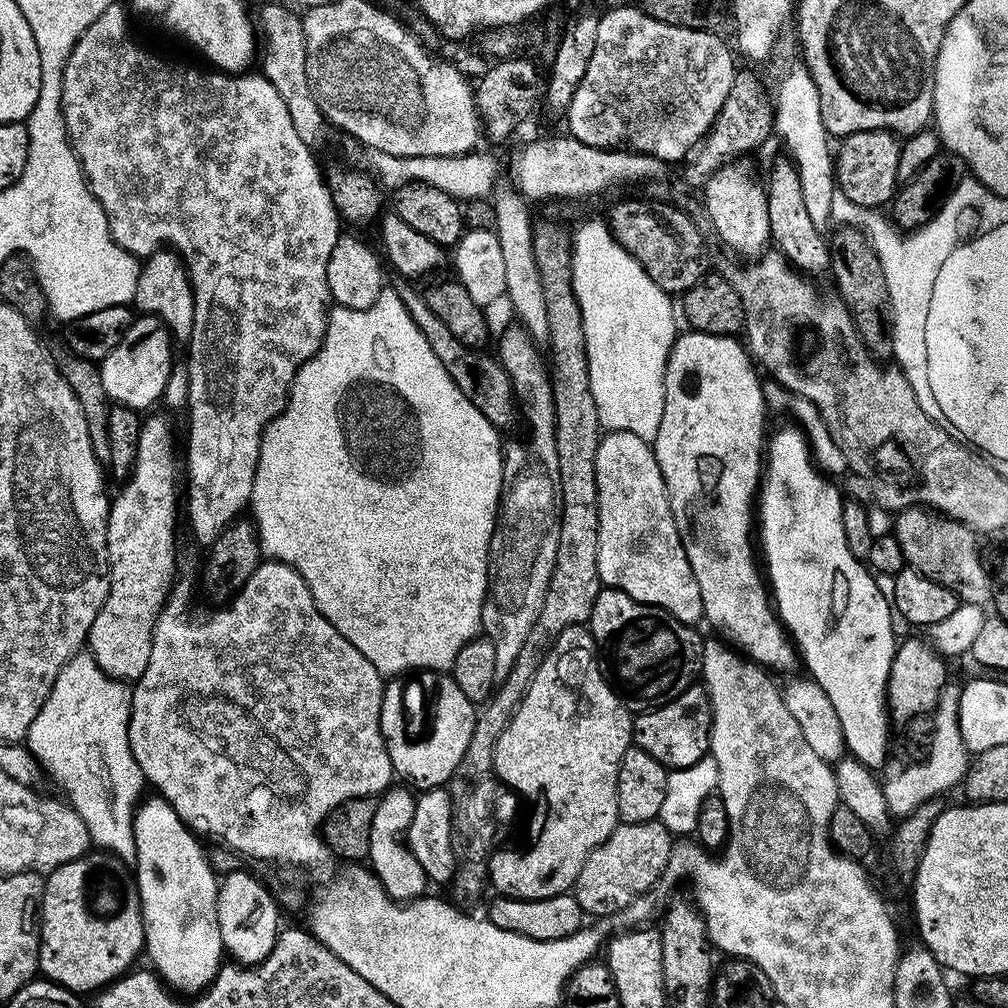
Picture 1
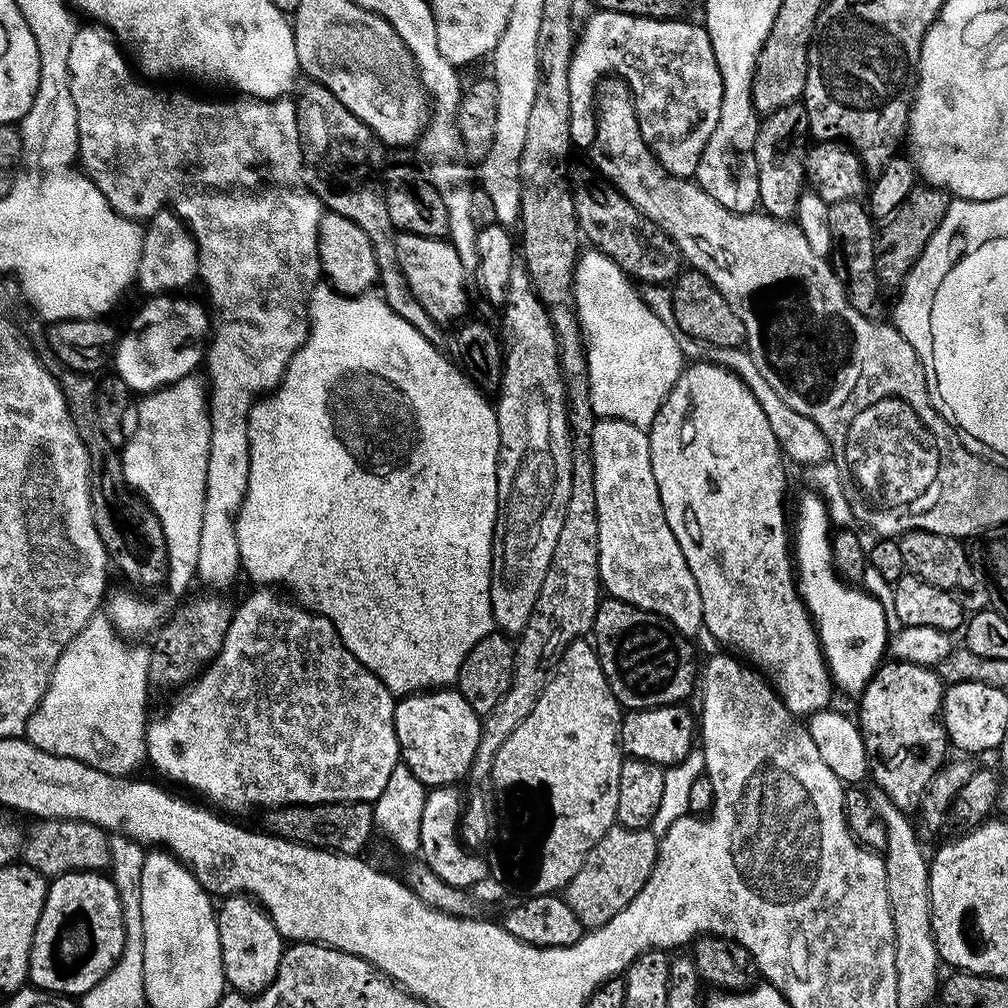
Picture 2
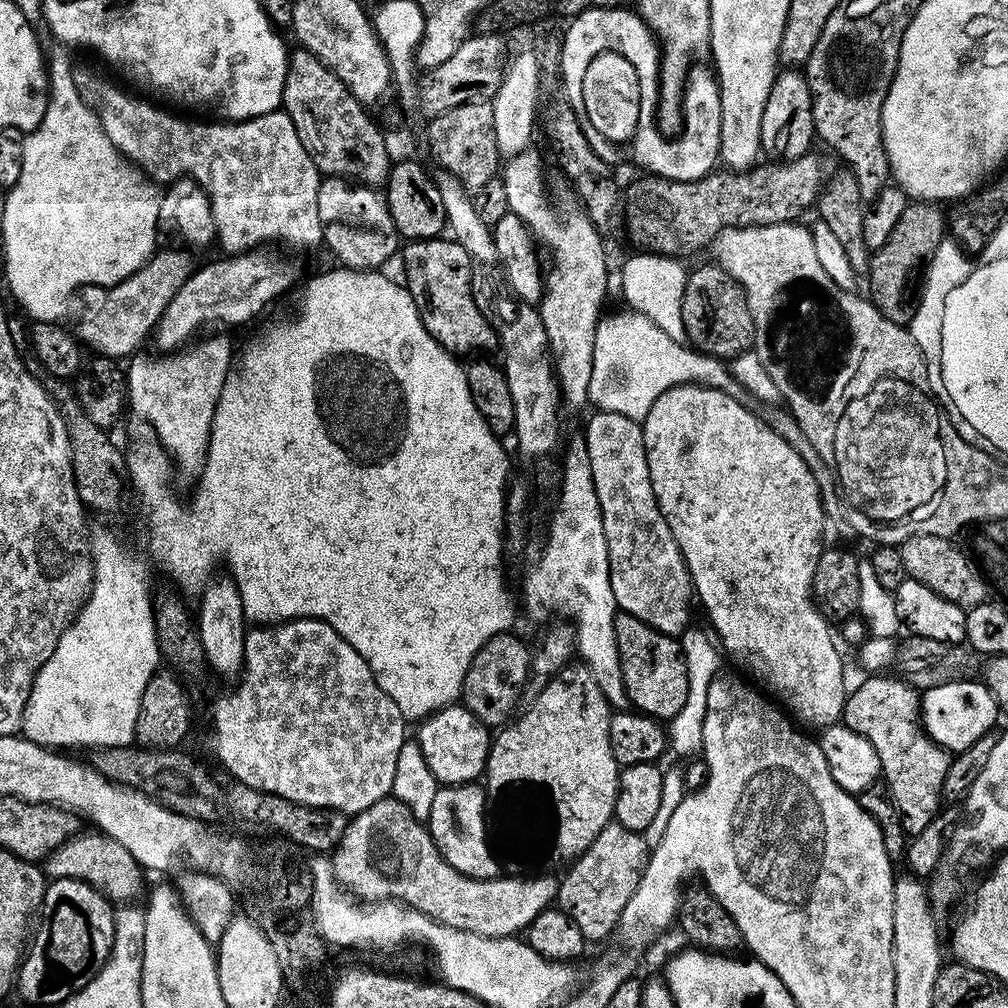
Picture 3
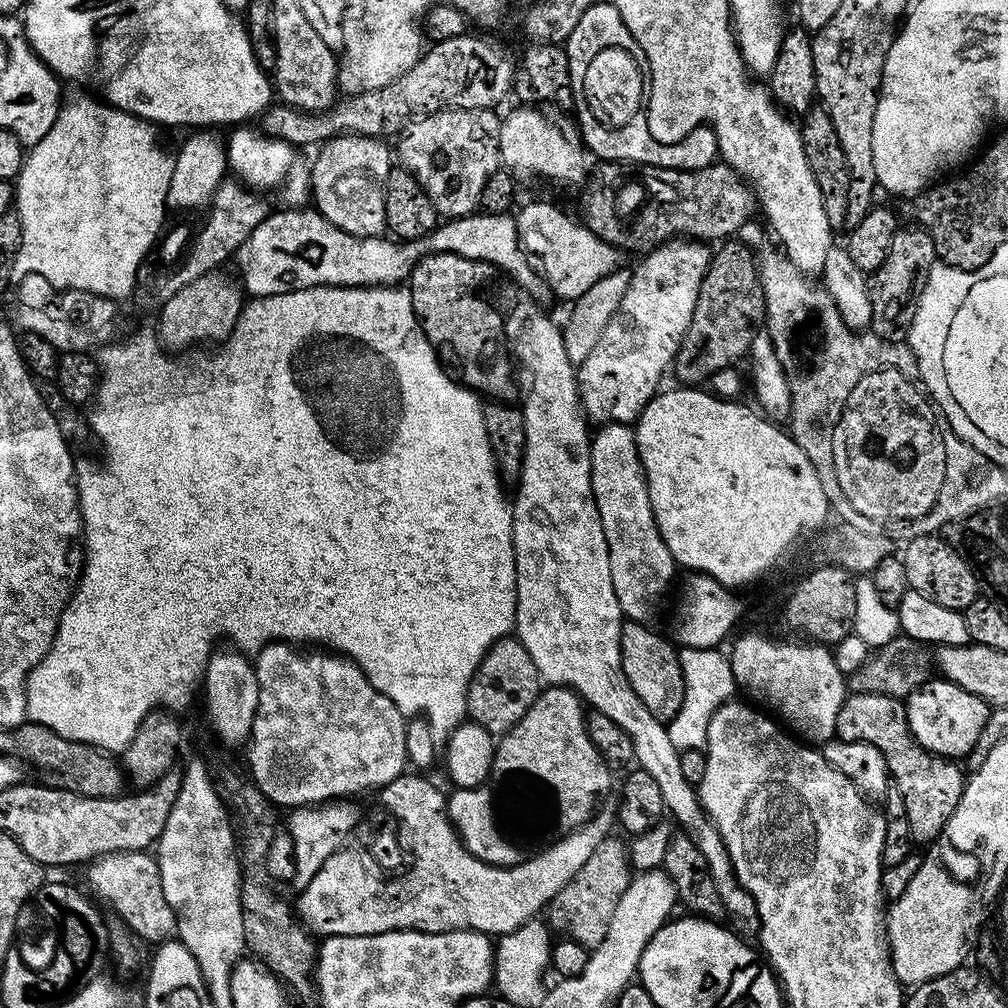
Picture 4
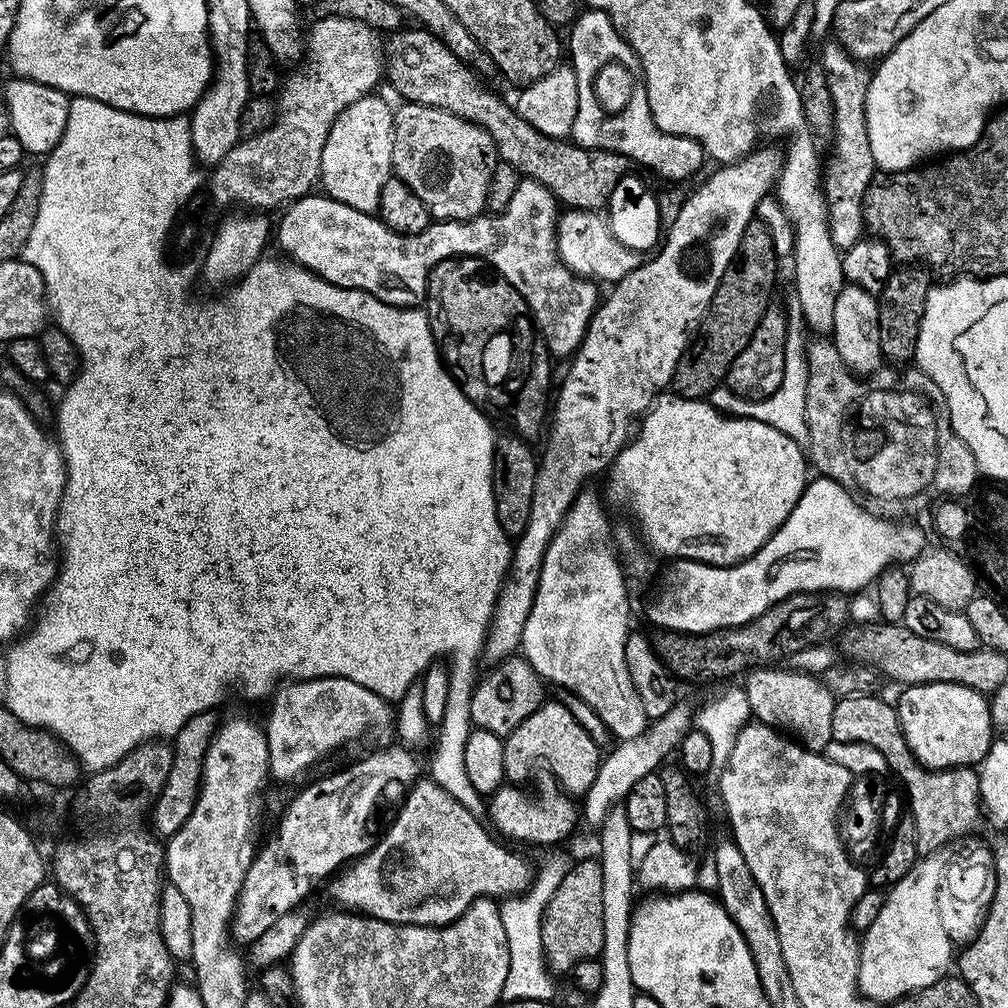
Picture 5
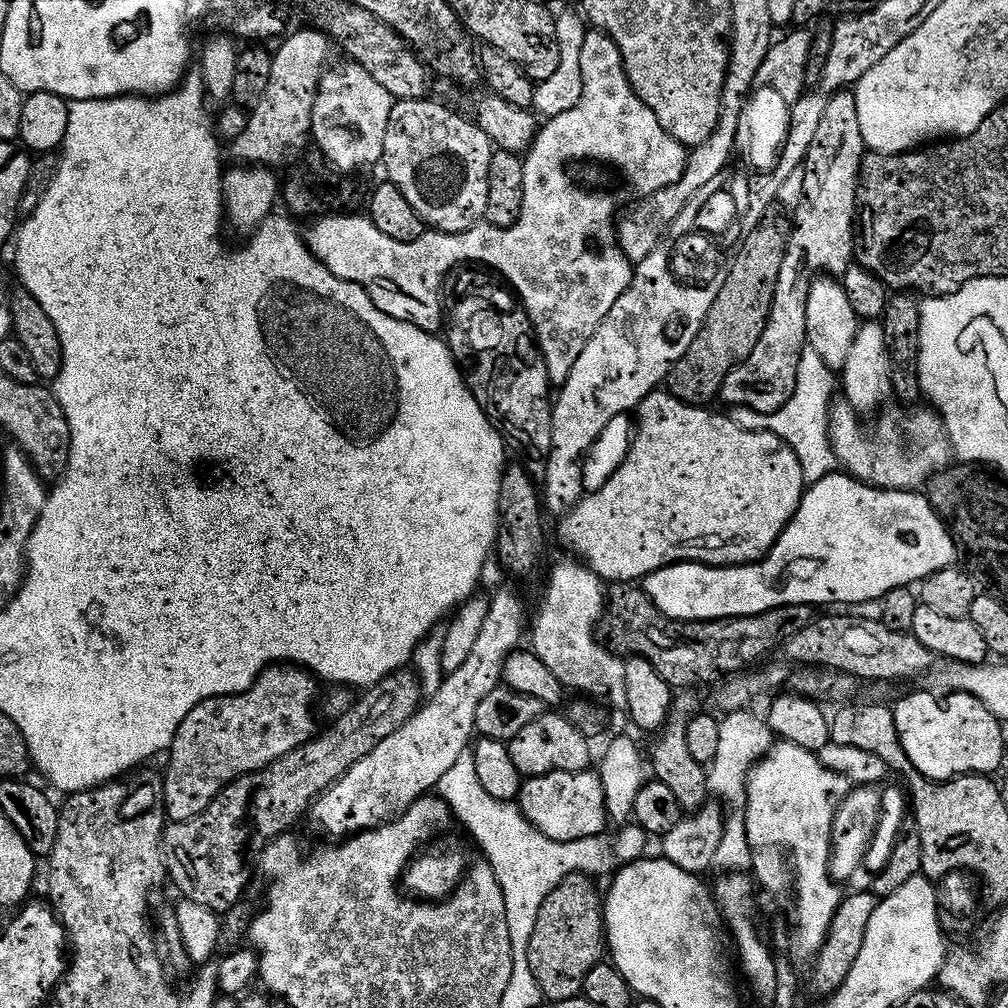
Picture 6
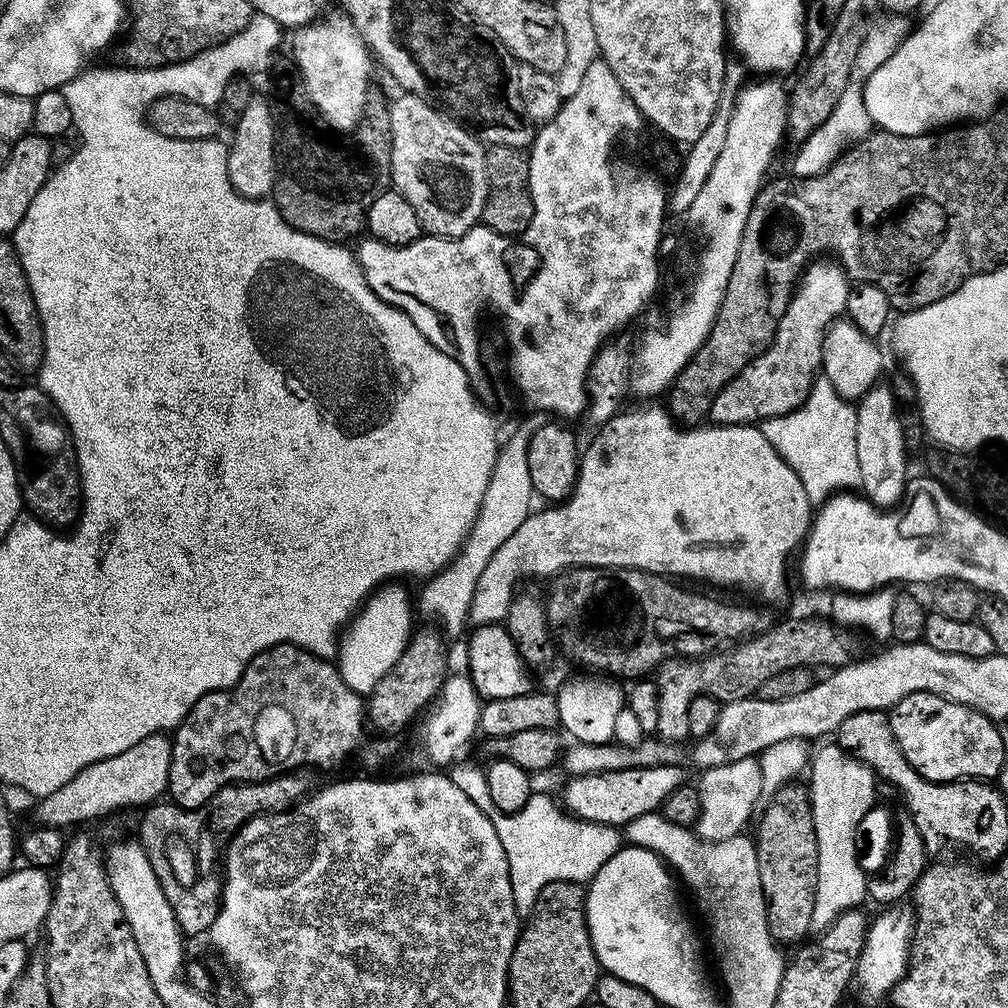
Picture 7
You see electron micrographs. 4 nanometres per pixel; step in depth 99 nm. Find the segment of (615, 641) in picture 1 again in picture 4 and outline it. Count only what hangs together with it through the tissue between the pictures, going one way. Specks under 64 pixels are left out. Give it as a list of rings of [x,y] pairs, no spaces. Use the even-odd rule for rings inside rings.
[[[628,622],[620,629],[620,653],[622,654],[622,670],[626,670],[626,678],[630,686],[634,686],[634,694],[642,698],[642,706],[654,714],[654,718],[669,722],[681,709],[683,700],[683,672],[679,664],[678,648],[671,639],[663,640],[656,632],[648,629],[644,622]]]

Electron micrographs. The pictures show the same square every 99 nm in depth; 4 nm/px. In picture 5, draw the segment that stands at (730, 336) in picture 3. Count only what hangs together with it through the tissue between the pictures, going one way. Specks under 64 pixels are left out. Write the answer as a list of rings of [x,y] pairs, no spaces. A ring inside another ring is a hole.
[[[751,220],[738,246],[736,259],[722,276],[692,343],[674,370],[670,388],[675,395],[702,400],[707,398],[710,390],[721,387],[727,381],[730,366],[734,366],[734,358],[746,350],[754,330],[758,330],[758,322],[762,322],[773,303],[776,263],[778,257],[772,245],[770,230],[766,230],[760,220]]]

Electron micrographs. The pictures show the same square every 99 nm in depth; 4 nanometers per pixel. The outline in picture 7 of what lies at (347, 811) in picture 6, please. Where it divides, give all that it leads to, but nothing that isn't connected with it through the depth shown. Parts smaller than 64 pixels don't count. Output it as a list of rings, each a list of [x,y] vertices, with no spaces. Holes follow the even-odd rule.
[[[452,674],[445,679],[439,696],[423,713],[422,719],[419,721],[420,729],[416,732],[416,752],[428,763],[425,765],[440,766],[436,764],[448,763],[451,765],[457,759],[455,756],[463,750],[464,744],[471,742],[472,735],[477,735],[481,707],[482,697],[476,691],[476,687],[472,685],[472,680],[468,675],[455,676]]]

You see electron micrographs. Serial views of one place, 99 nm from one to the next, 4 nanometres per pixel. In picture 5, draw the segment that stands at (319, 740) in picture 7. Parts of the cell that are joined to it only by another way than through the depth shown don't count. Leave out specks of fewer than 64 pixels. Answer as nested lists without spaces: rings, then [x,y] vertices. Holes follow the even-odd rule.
[[[203,712],[186,722],[182,730],[178,730],[174,737],[174,751],[176,757],[172,763],[170,774],[166,778],[164,788],[156,797],[151,809],[152,824],[150,828],[157,837],[167,838],[172,836],[183,826],[186,818],[190,818],[190,810],[196,805],[196,795],[200,792],[200,775],[204,769],[204,755],[208,744],[212,740],[212,733],[218,727],[212,712]]]

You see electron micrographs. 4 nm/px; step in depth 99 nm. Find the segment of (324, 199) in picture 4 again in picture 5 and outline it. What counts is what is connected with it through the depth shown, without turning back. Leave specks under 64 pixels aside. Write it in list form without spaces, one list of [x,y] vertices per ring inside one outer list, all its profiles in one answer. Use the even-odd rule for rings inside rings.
[[[377,94],[358,98],[336,115],[326,144],[322,146],[319,187],[323,195],[342,202],[359,212],[376,212],[382,182],[393,175],[392,114],[393,109]]]

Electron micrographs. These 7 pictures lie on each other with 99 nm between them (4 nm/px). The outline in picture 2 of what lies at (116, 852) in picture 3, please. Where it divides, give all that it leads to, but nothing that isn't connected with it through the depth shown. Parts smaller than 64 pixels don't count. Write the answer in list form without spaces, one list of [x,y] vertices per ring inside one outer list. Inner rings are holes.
[[[41,819],[32,829],[27,829],[22,844],[23,863],[42,875],[55,878],[63,872],[104,872],[111,862],[109,835],[97,824],[81,820]]]

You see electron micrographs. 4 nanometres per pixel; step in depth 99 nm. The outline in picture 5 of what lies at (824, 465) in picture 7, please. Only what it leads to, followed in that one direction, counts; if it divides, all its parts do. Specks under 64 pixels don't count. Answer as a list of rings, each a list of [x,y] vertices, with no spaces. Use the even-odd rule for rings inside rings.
[[[789,338],[784,344],[784,373],[782,374],[782,386],[774,390],[761,400],[747,400],[738,394],[734,394],[727,386],[721,386],[710,390],[707,402],[714,410],[718,410],[724,416],[740,416],[743,420],[757,420],[766,422],[766,426],[774,426],[782,434],[797,442],[807,441],[808,427],[806,426],[806,382],[808,381],[808,358],[806,355],[805,341]]]

